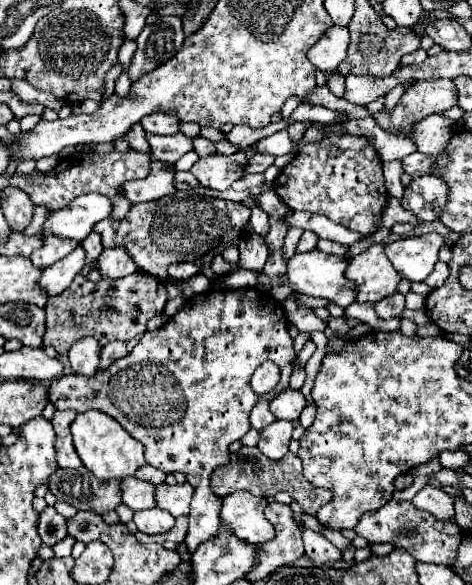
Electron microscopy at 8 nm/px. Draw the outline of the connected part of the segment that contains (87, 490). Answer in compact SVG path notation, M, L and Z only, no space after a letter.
M84 466L78 470L58 468L46 484L48 492L60 502L72 504L78 510L104 514L120 504L120 480L96 480L96 476Z

